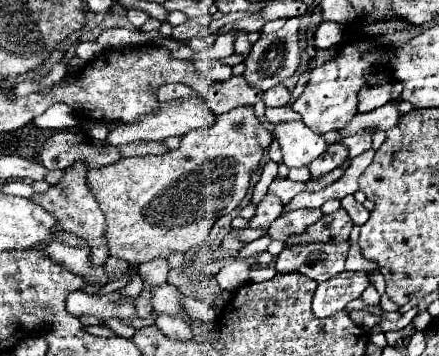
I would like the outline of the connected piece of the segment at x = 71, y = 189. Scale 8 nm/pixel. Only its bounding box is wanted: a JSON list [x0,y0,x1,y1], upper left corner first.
[32,163,108,263]

